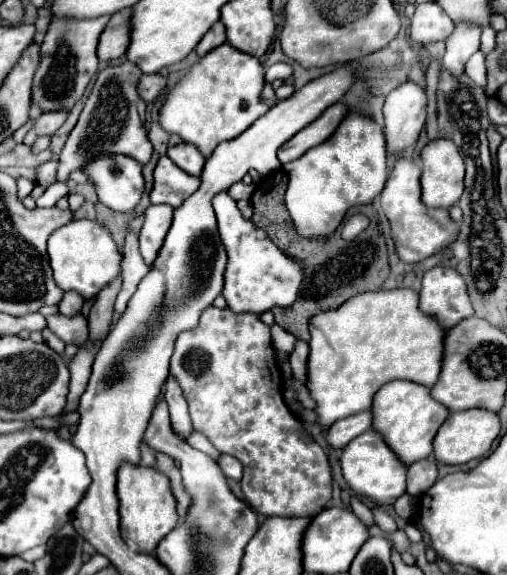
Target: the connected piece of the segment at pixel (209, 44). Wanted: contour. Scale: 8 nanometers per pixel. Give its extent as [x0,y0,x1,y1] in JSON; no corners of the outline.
[196,21,226,55]

